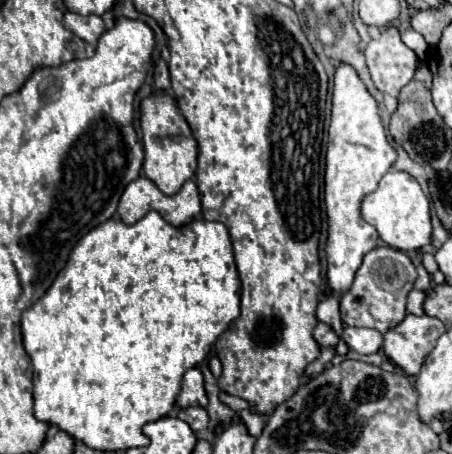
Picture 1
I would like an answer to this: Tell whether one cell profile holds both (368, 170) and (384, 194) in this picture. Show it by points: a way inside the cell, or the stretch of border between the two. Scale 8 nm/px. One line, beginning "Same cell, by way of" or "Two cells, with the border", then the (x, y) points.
Two cells, with the border (380, 244), (376, 228), (362, 218), (361, 203), (368, 194), (371, 194), (378, 188), (380, 180), (393, 167)

